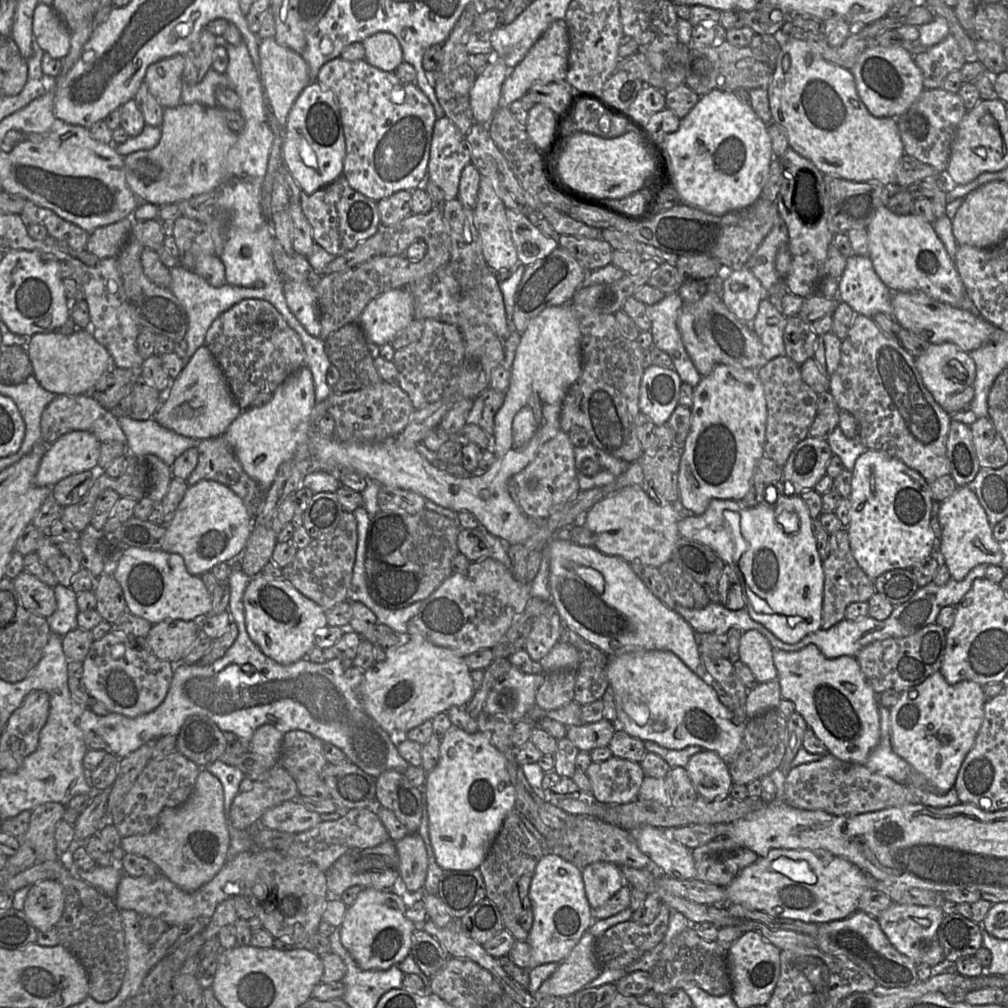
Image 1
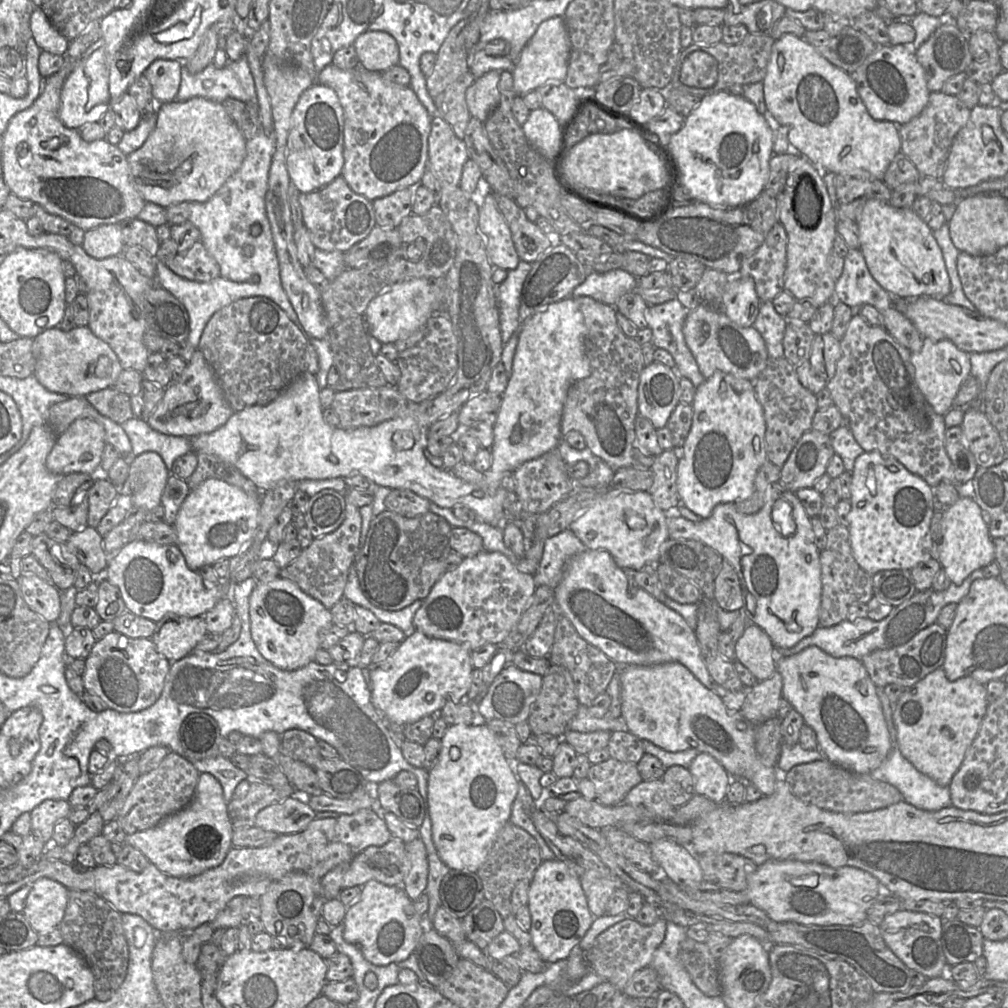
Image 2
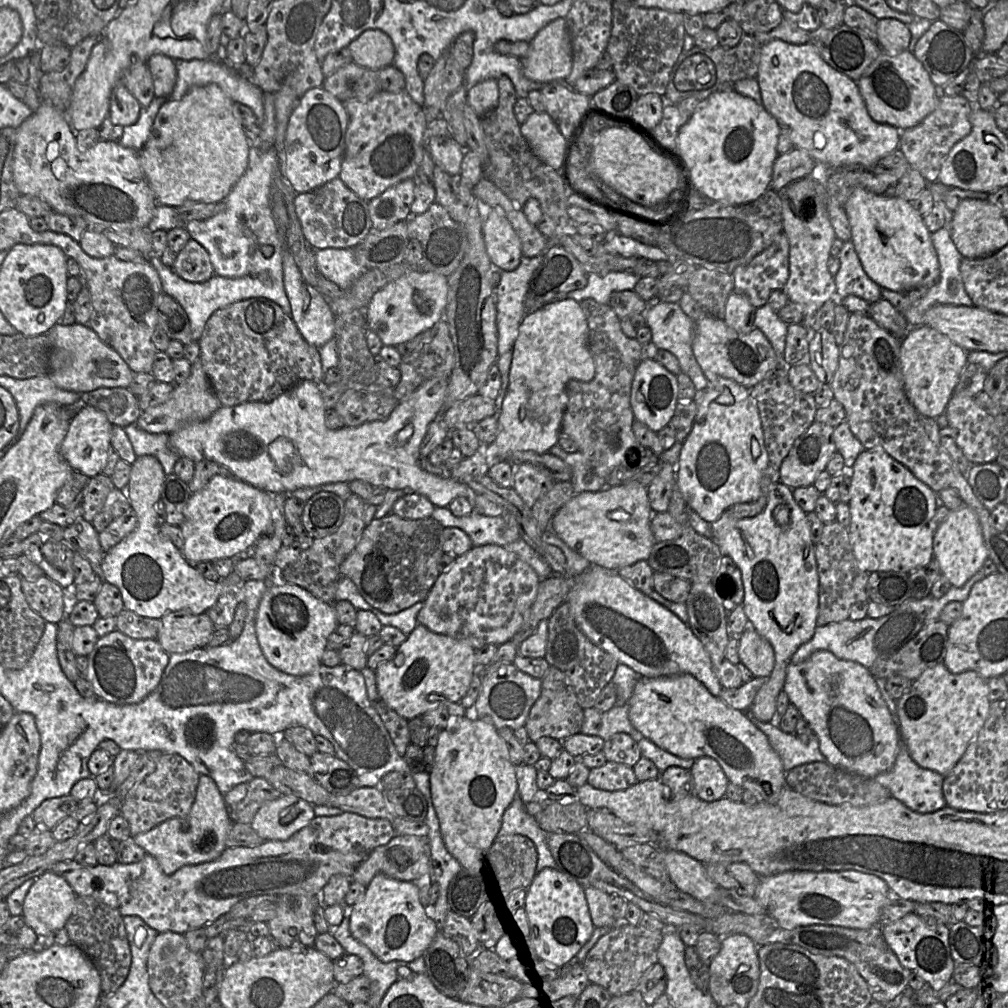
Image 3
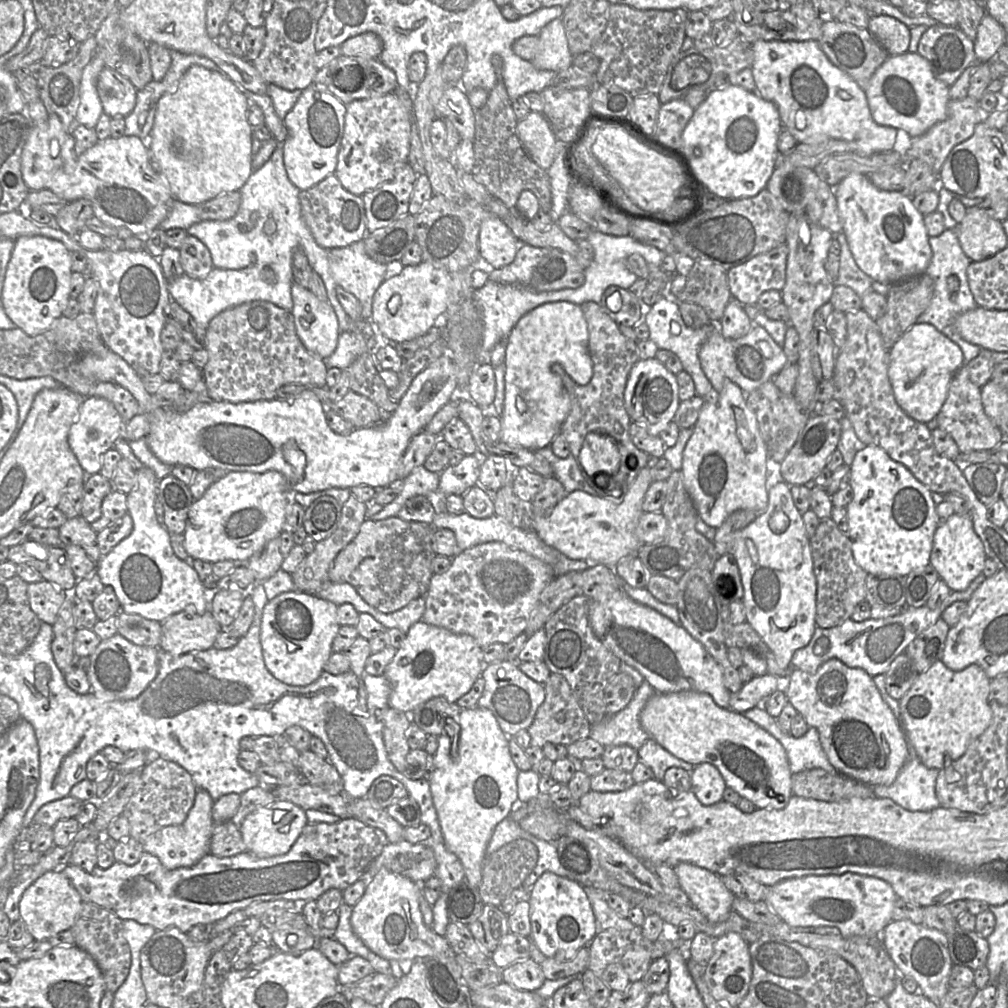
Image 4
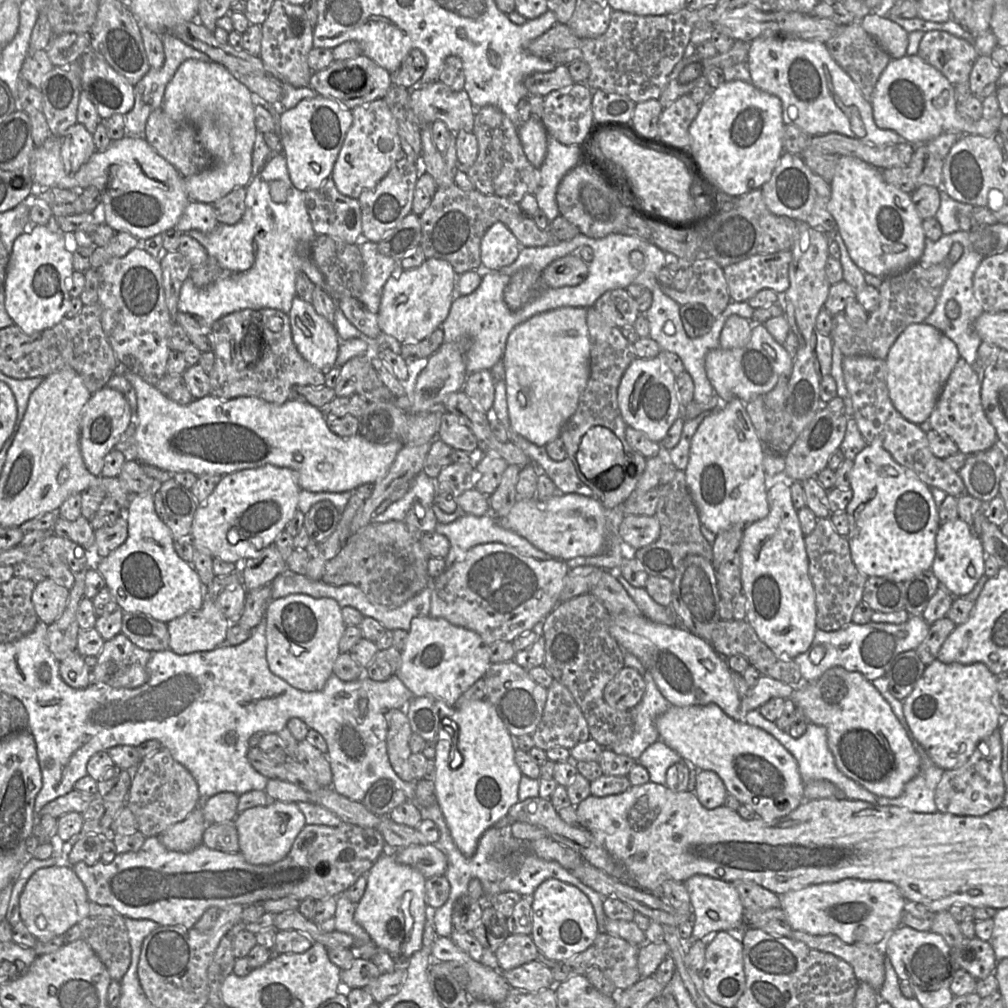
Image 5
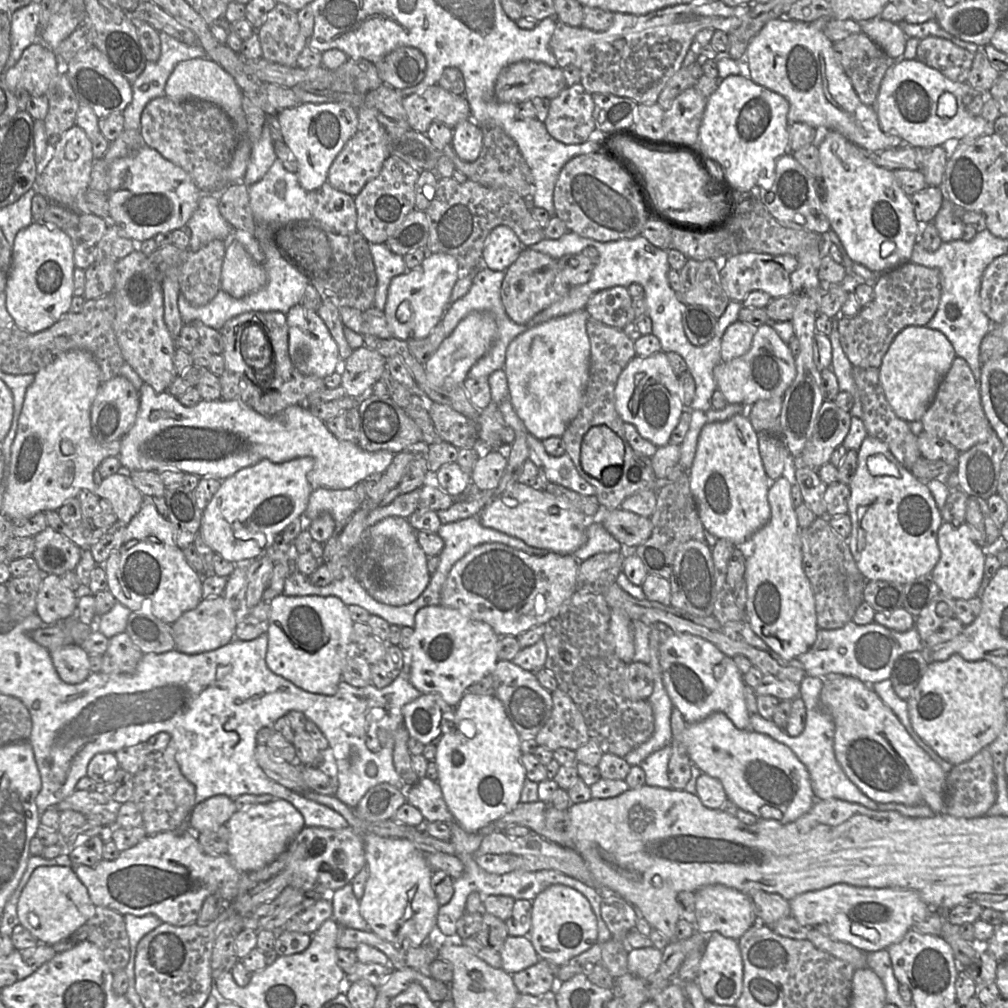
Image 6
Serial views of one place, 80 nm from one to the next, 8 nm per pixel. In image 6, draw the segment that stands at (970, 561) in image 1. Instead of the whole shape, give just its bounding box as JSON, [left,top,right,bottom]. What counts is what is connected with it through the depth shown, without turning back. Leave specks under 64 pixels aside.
[932,522,988,599]

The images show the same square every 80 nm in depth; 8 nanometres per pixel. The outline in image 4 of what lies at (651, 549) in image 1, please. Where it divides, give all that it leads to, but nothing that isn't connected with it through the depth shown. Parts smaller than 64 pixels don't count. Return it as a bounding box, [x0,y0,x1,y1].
[534,467,651,566]

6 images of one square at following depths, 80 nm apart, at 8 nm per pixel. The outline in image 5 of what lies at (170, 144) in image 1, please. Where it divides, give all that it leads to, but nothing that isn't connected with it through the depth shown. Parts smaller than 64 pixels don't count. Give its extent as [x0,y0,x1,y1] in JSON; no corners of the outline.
[162,60,257,204]

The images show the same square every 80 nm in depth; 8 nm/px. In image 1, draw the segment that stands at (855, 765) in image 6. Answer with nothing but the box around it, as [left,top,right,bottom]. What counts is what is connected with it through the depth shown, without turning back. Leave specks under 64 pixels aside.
[773,644,880,765]

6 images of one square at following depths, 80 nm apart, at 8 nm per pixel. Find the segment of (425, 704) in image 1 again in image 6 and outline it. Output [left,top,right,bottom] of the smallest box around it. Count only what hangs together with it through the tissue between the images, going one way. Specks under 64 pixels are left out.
[410,605,500,706]

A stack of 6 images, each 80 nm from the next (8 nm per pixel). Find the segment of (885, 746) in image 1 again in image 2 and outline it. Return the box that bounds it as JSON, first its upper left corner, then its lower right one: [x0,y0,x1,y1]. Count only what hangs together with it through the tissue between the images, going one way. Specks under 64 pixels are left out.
[870,687,952,811]

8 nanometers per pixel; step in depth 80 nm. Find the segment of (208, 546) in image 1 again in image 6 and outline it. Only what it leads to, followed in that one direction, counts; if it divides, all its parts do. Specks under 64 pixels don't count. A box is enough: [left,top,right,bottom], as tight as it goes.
[199,456,314,563]

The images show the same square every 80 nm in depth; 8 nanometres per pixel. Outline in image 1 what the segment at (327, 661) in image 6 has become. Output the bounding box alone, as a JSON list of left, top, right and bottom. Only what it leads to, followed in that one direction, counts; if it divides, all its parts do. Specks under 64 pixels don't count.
[243,574,328,665]

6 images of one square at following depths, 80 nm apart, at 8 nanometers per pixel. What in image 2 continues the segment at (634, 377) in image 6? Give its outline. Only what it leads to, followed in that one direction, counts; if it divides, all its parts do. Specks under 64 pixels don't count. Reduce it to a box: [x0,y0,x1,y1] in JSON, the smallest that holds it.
[638,362,681,429]

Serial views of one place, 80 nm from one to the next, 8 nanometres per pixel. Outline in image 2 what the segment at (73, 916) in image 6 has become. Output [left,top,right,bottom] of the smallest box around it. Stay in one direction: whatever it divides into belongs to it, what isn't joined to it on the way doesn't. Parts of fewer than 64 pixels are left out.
[22,878,68,933]

